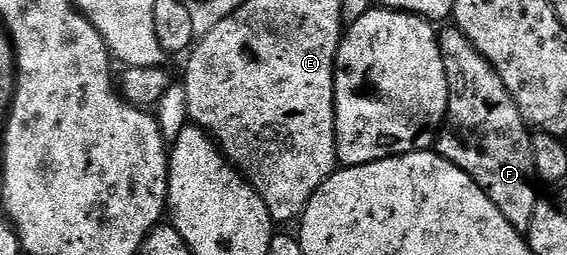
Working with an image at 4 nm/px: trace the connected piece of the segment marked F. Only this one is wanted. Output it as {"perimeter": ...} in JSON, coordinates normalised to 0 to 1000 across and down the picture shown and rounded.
{"perimeter":[[[801,102],[772,129],[778,227],[785,243],[785,306],[792,337],[788,455],[771,537],[771,592],[799,651],[820,667],[841,729],[891,839],[891,855],[919,918],[937,886],[944,835],[944,639],[937,584],[938,522],[919,463],[891,322],[869,259]]]}

